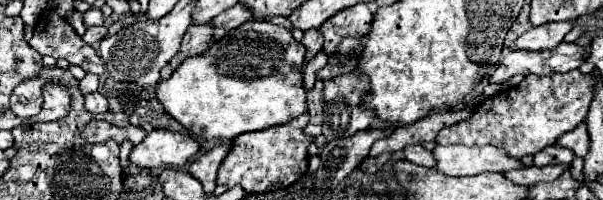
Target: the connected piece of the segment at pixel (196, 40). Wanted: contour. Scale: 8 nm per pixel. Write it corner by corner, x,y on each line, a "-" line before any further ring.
192,25
192,27
188,27
186,37
182,39
180,51
178,51
178,53
172,57
172,61
160,71
160,79
166,81
166,79
176,71
176,67
178,67
184,59
206,53
206,49
208,49
210,45
212,45
212,29
210,29
210,25

